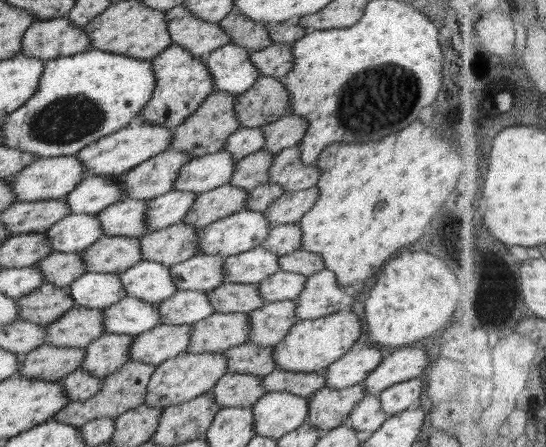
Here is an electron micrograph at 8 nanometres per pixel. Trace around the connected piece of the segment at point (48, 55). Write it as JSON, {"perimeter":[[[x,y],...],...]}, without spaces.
{"perimeter":[[[67,16],[34,21],[21,39],[19,53],[48,60],[68,57],[91,49],[91,41],[82,27],[73,25]]]}

